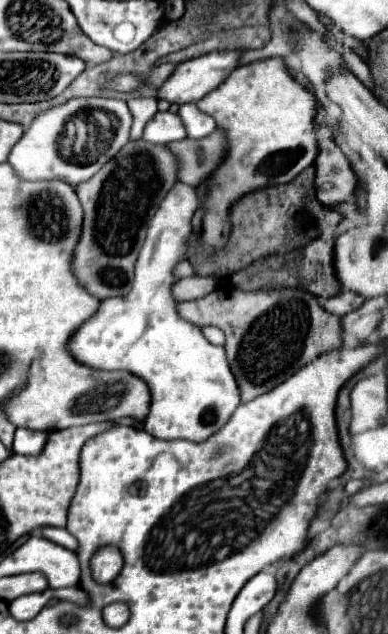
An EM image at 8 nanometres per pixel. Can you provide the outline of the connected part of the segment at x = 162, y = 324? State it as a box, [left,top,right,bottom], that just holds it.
[67,181,239,443]

